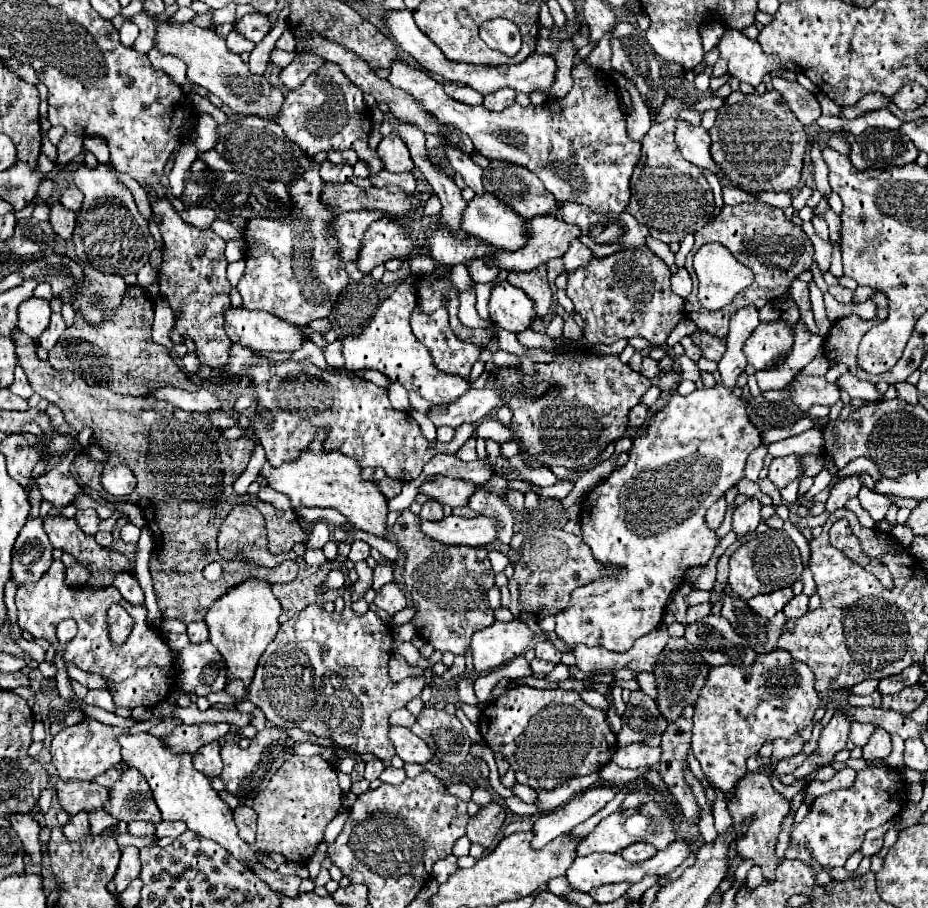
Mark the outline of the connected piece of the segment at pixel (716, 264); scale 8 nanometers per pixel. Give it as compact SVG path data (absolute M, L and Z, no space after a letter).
M720 244L702 246L694 254L694 270L698 276L698 300L704 308L710 308L710 310L724 308L728 302L732 302L736 292L742 292L754 280L752 270L748 270L744 264L736 262L736 258L728 252L728 248L720 246Z

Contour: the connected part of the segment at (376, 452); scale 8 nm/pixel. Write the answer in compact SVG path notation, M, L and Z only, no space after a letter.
M232 344L232 350L228 350L228 358L228 366L222 366L218 374L224 374L228 378L248 376L258 394L258 404L270 410L274 418L272 428L264 424L258 412L254 412L254 416L250 418L254 436L264 446L266 458L272 466L280 466L282 462L292 460L314 440L320 426L328 426L330 434L324 442L324 448L328 452L338 450L344 456L354 458L362 468L382 466L390 478L410 482L420 476L424 464L434 454L454 454L474 434L474 426L458 426L452 442L428 442L420 430L420 424L410 414L392 408L388 392L384 388L356 378L344 368L322 370L310 360L286 360L274 364L266 356L260 356L254 350L236 344Z

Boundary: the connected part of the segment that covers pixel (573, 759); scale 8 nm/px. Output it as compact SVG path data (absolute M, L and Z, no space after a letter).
M516 686L482 710L478 728L490 750L508 760L516 774L516 782L534 790L554 790L556 786L568 782L568 778L600 772L612 760L612 754L618 748L616 734L606 722L606 712L588 706L580 694L572 690L538 690L530 686Z

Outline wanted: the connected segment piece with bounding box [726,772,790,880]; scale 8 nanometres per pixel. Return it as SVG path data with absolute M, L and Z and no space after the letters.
M748 772L740 782L736 782L732 796L726 794L728 812L734 818L736 826L748 826L748 832L742 832L742 838L736 842L736 850L740 856L754 860L754 864L762 866L762 874L766 880L774 878L774 870L778 866L778 858L774 854L776 838L780 832L782 818L790 810L790 802L784 800L770 784L770 778L762 772Z

